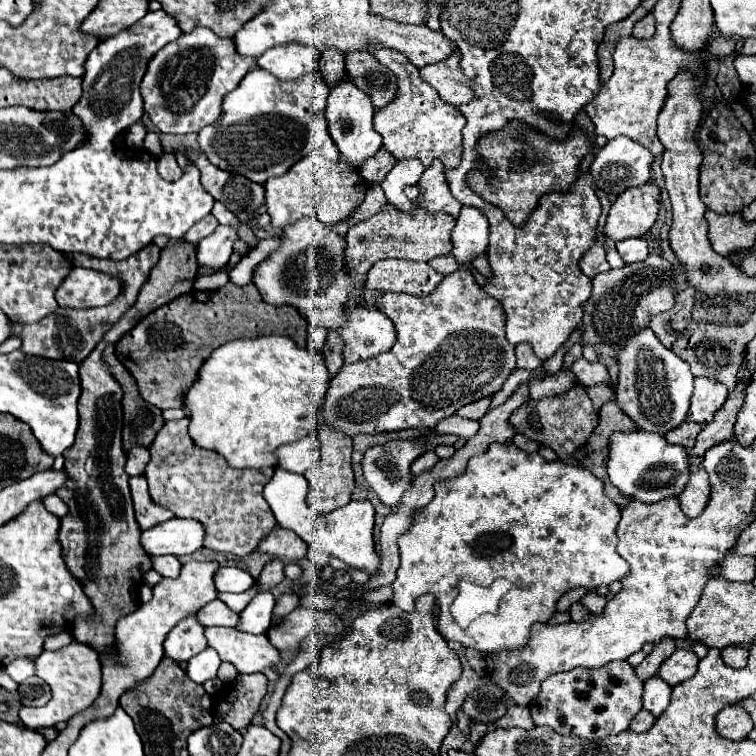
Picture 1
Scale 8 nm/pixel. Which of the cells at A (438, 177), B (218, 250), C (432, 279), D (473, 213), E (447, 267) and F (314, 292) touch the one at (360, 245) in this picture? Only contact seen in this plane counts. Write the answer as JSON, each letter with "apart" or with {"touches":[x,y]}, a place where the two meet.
{"A":{"touches":[436,211]},"B":"apart","C":{"touches":[390,258]},"D":{"touches":[451,234]},"E":{"touches":[439,255]},"F":{"touches":[349,270]}}

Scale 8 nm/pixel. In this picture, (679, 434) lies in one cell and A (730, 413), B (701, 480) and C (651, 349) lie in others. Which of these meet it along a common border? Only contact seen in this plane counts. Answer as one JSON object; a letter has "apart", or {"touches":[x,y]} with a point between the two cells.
{"A":{"touches":[696,437]},"B":"apart","C":{"touches":[675,427]}}

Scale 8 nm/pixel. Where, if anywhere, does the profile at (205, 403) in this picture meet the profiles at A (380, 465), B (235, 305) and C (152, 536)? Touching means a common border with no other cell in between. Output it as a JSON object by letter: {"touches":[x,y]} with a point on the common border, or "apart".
{"A":"apart","B":{"touches":[230,341]},"C":"apart"}

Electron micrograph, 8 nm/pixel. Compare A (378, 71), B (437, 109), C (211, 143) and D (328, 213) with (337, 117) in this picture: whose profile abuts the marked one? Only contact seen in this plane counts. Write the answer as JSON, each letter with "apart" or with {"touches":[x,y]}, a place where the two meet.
{"A":{"touches":[361,89]},"B":{"touches":[376,129]},"C":{"touches":[327,124]},"D":{"touches":[349,164]}}

